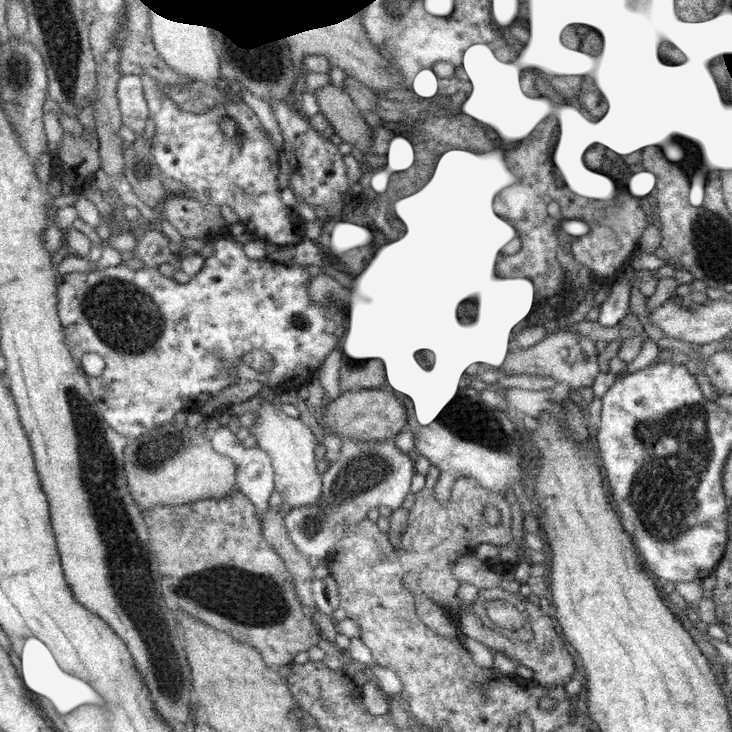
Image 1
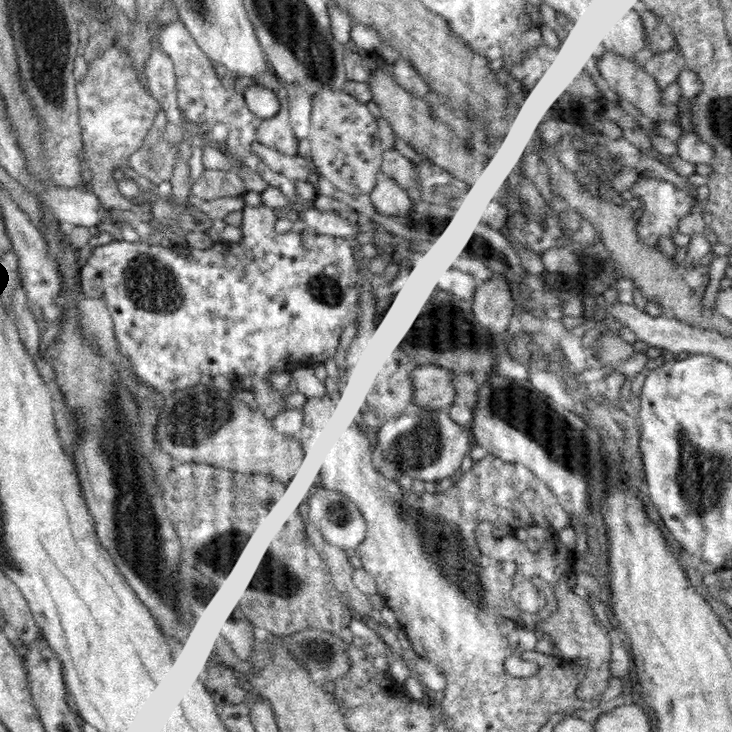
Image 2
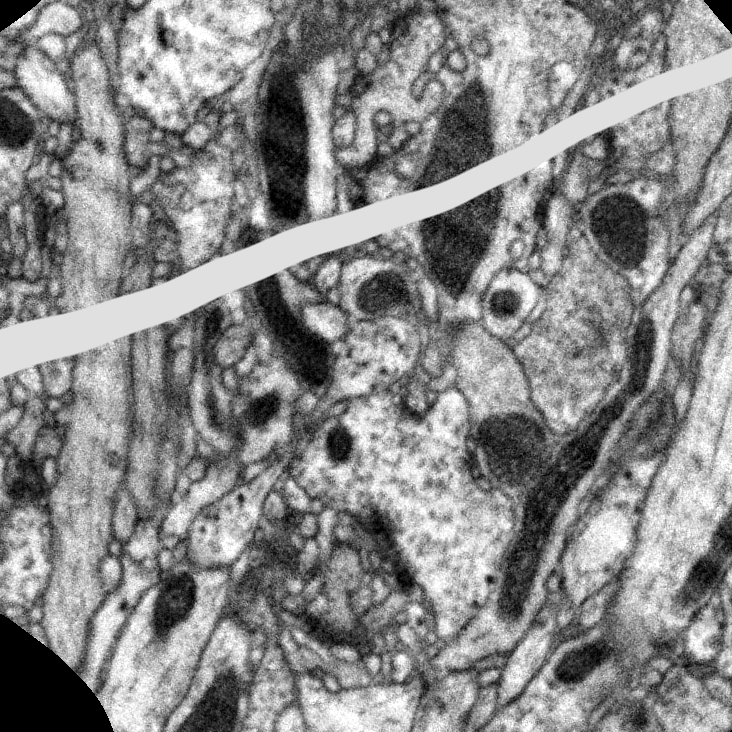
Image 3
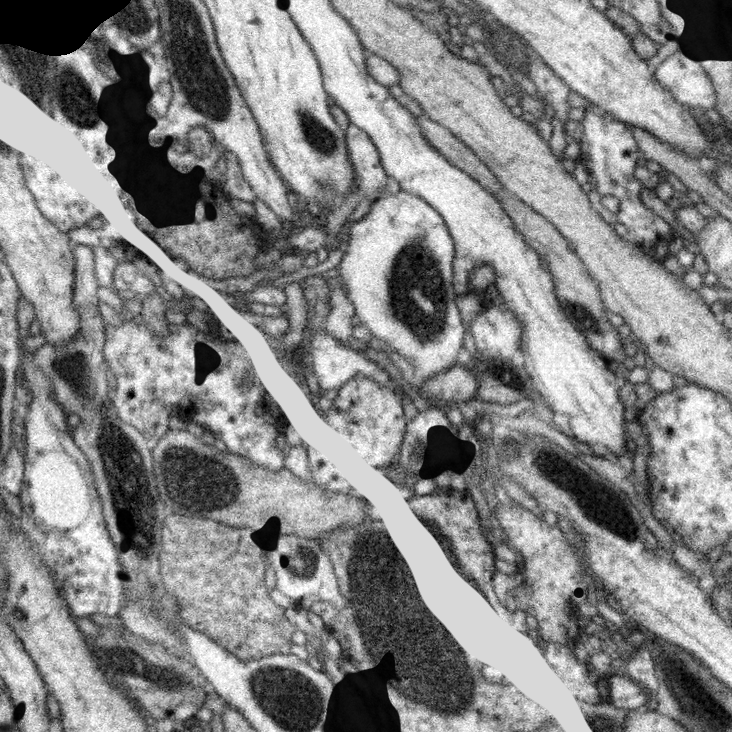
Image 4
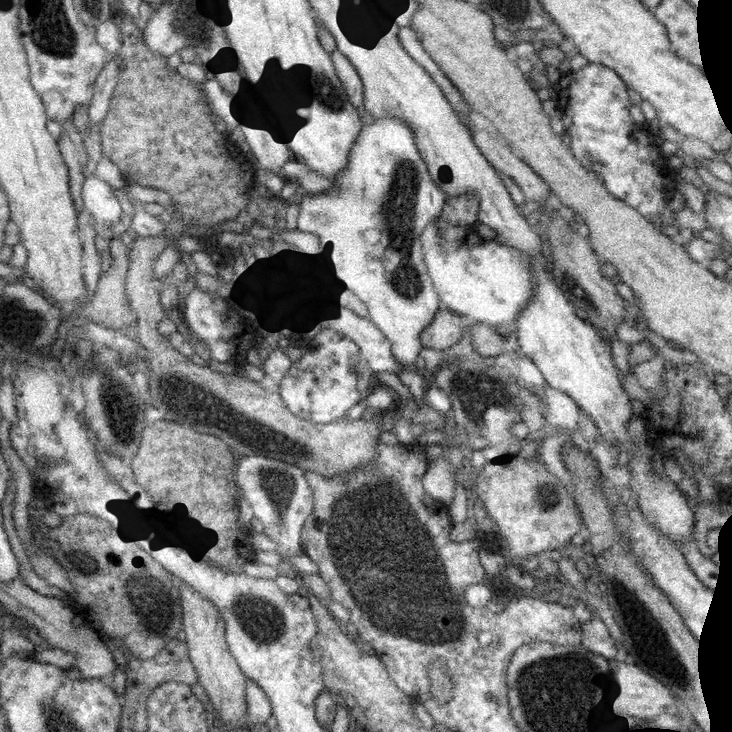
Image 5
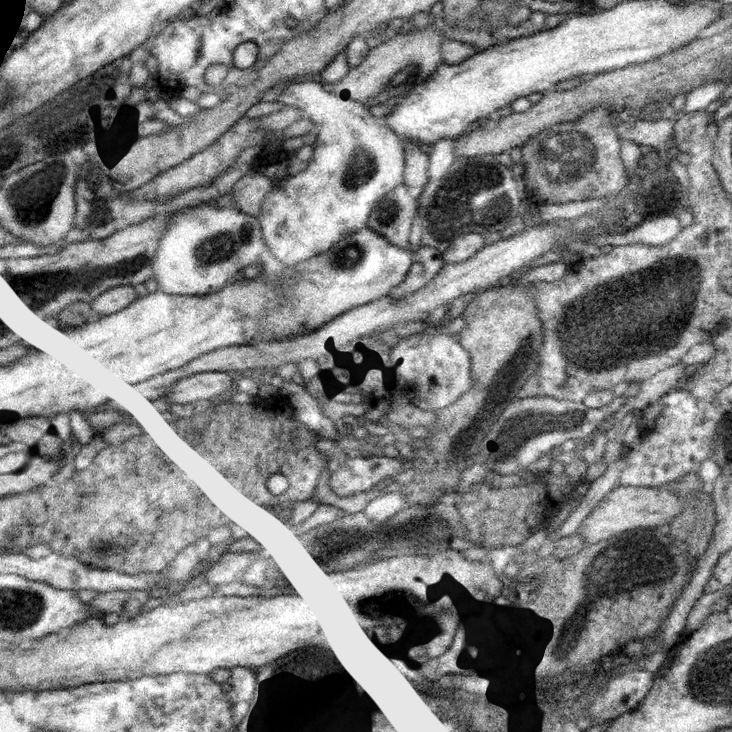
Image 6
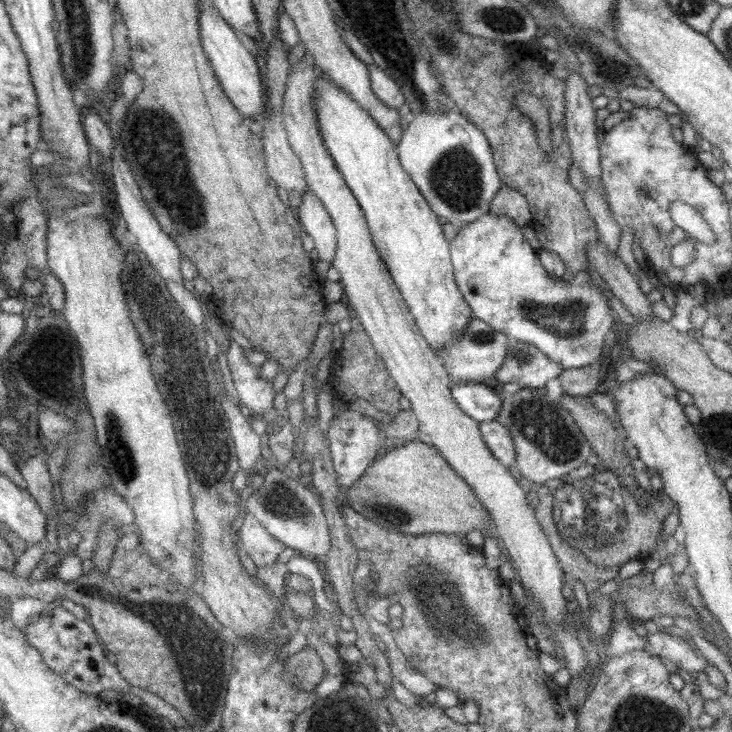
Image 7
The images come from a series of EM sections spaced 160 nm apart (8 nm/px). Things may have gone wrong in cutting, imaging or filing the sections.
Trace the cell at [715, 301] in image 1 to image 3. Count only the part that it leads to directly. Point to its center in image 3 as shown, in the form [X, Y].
[37, 74]

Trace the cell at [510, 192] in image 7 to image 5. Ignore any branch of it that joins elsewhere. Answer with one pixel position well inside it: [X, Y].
[462, 210]

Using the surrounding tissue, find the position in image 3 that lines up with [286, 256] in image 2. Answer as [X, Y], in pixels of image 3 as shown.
[340, 501]

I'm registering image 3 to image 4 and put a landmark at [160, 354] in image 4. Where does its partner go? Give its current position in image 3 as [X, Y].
[442, 549]

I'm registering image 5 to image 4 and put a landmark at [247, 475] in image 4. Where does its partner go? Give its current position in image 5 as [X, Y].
[231, 391]

